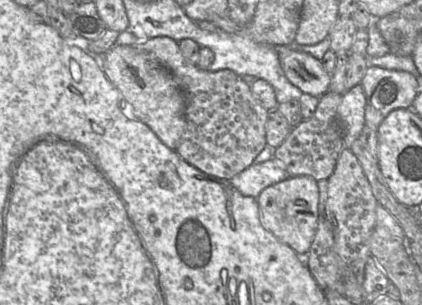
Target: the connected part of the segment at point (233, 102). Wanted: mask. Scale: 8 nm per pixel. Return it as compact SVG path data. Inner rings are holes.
M155 37L148 39L146 43L132 46L136 46L169 70L185 95L185 129L176 151L183 160L199 171L221 181L231 180L255 163L258 155L267 147L266 123L269 112L256 100L250 86L242 77L228 69L209 71L198 68L184 57L179 43L169 37Z

